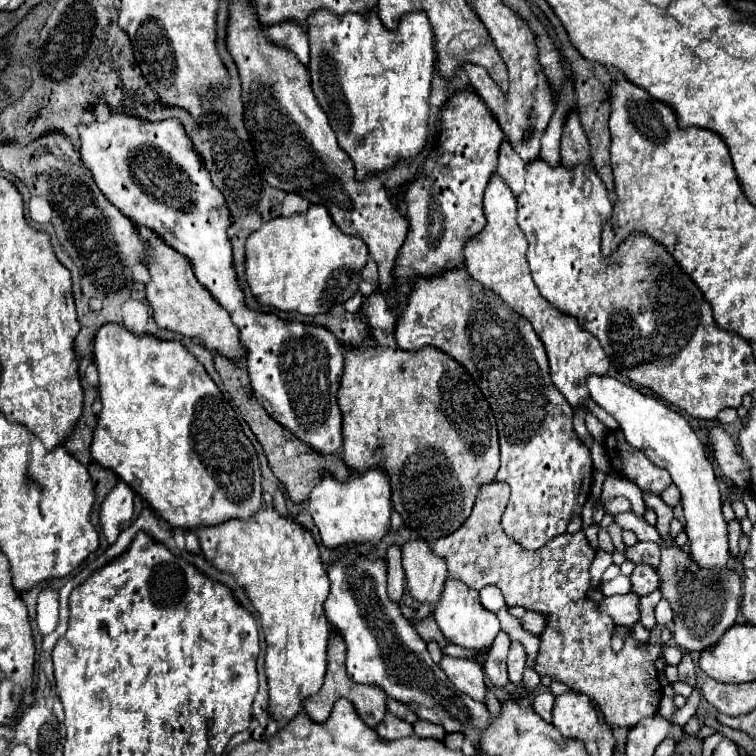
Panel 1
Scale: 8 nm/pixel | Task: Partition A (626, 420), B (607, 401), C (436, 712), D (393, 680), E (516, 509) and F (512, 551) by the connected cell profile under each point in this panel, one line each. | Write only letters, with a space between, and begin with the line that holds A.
A B
C D
E
F

